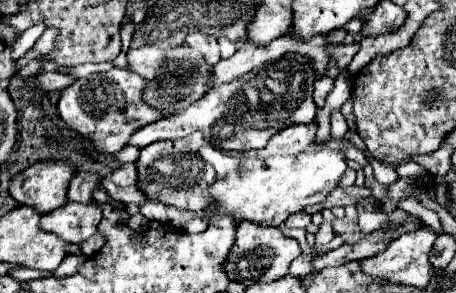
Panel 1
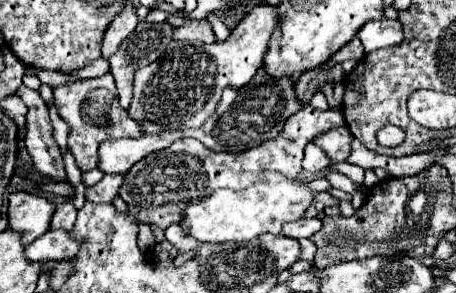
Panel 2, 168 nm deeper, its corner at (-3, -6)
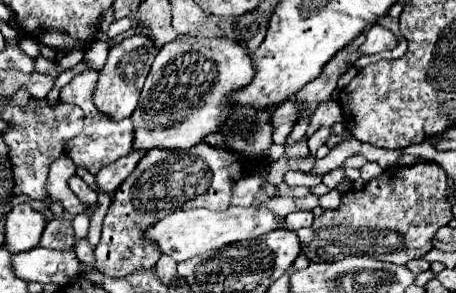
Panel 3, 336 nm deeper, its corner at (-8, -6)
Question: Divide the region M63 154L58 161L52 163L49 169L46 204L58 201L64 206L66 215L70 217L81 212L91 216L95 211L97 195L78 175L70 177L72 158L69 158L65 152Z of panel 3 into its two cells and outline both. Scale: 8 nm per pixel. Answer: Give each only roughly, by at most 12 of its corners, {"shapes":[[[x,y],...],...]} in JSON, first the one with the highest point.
{"shapes":[[[65,152],[49,169],[48,200],[73,217],[89,211],[68,187],[70,161]],[[78,175],[69,177],[71,191],[82,203],[90,205],[85,214],[93,215],[96,193]]]}

